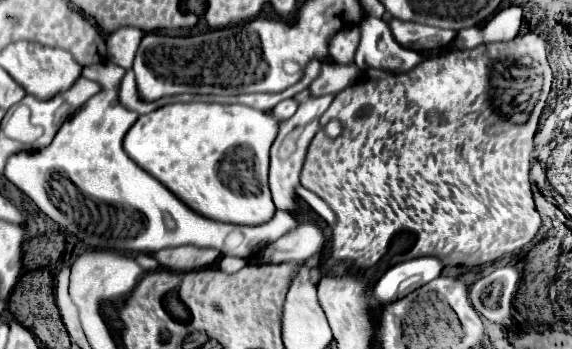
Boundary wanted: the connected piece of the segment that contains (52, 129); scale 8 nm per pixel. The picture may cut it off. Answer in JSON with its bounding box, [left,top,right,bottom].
[22,78,100,148]

